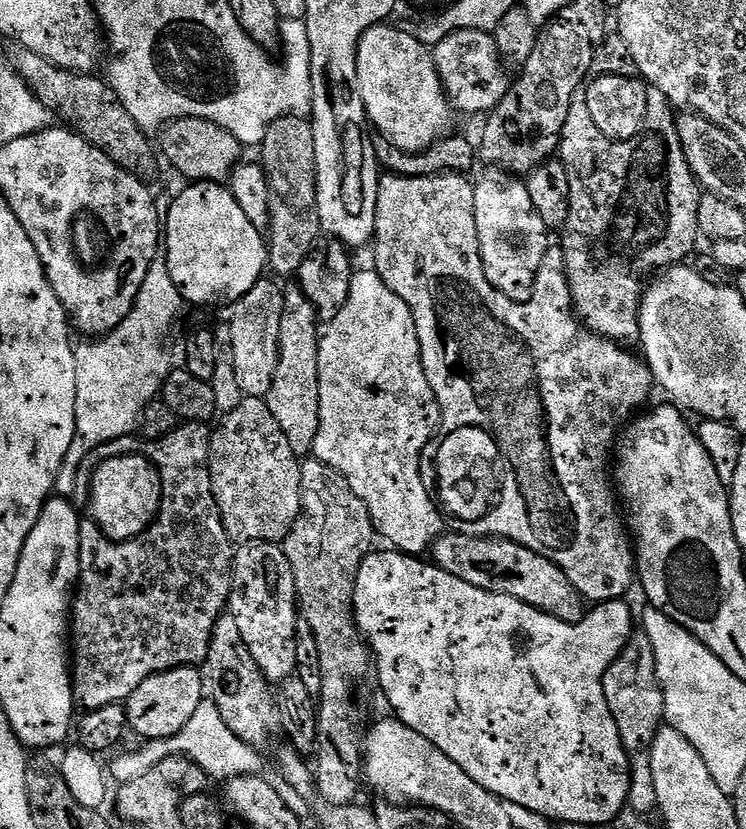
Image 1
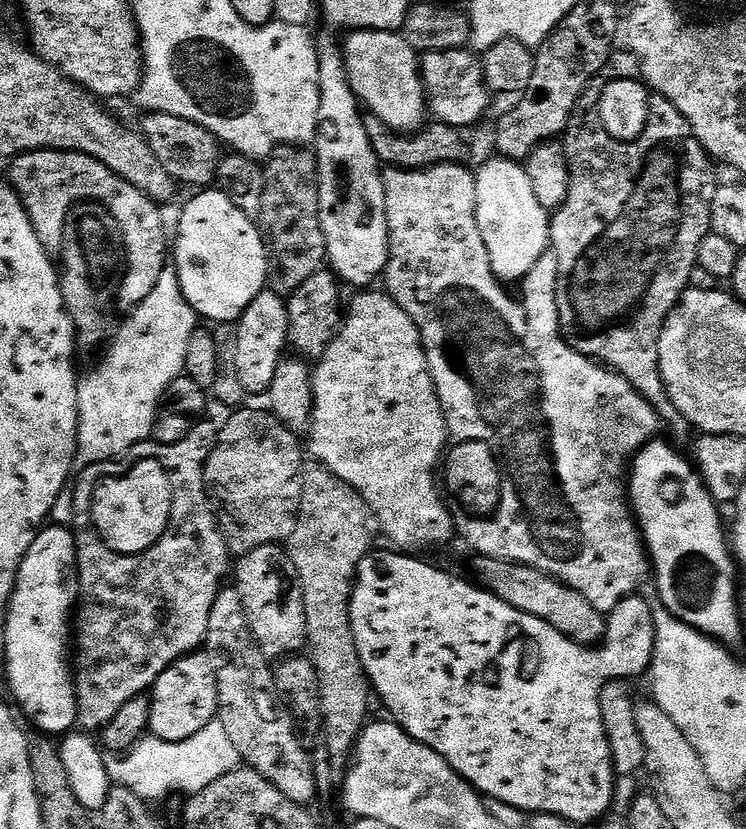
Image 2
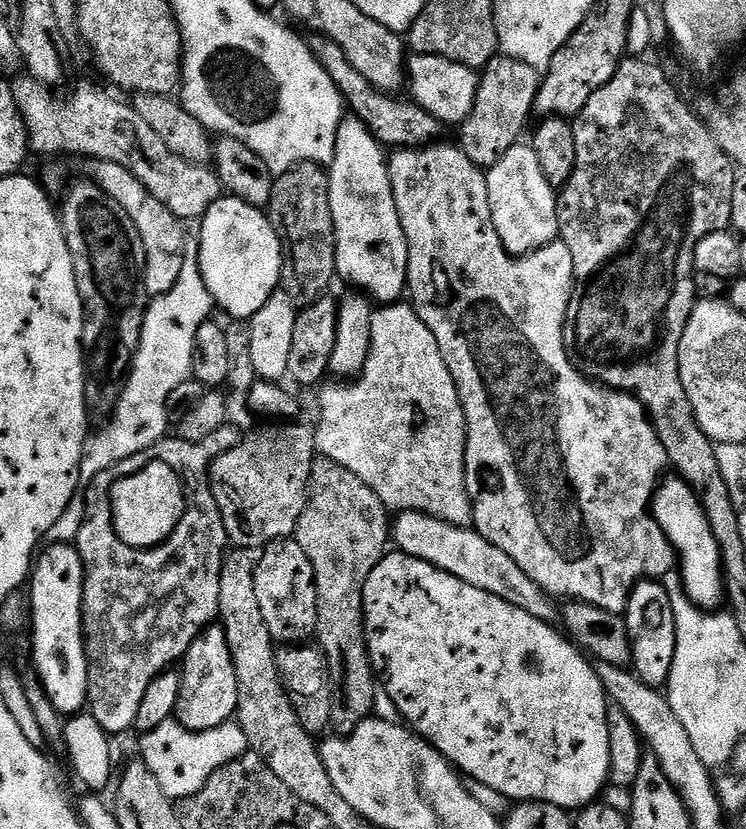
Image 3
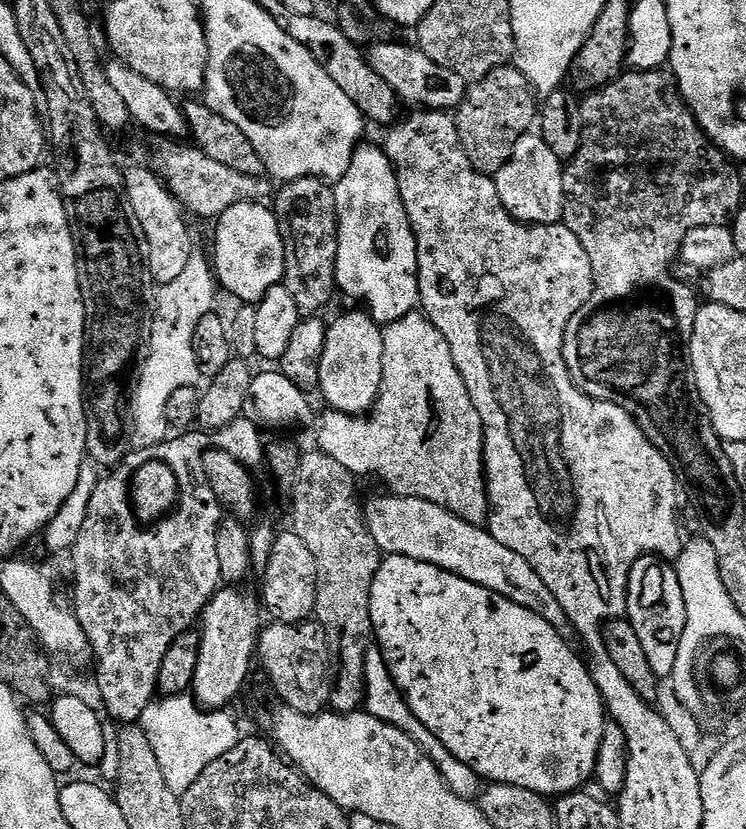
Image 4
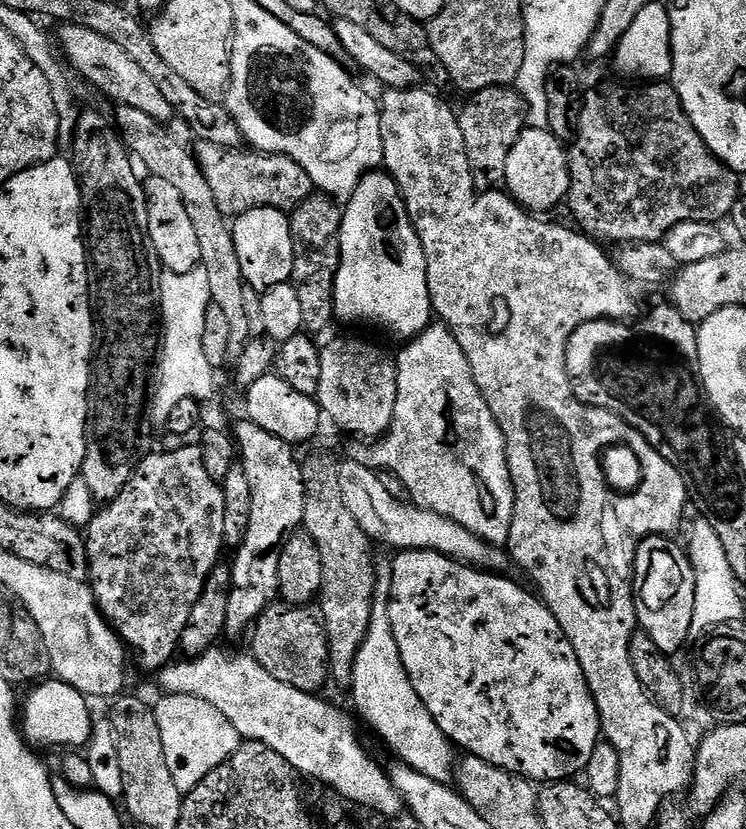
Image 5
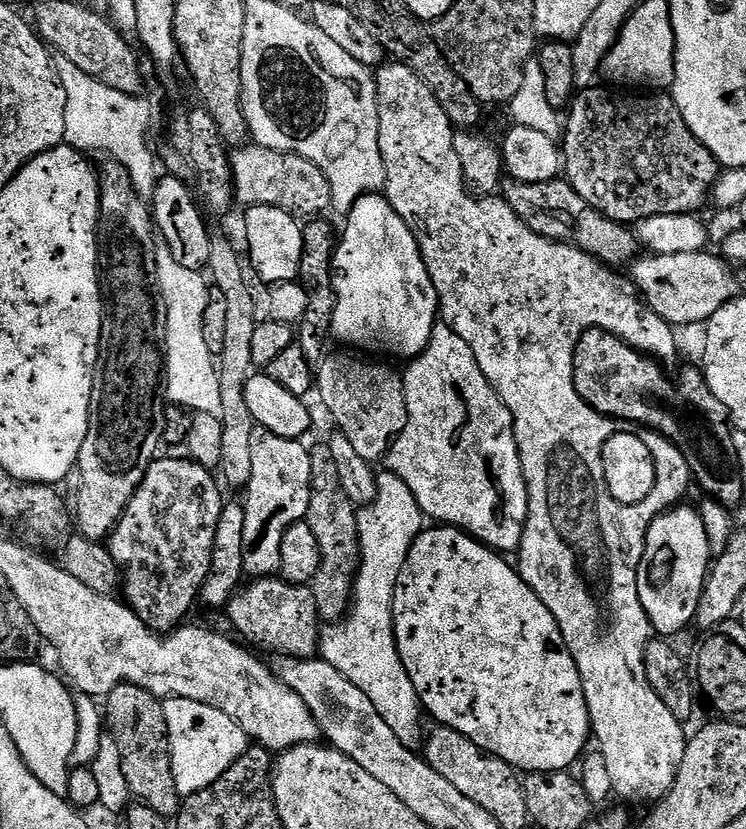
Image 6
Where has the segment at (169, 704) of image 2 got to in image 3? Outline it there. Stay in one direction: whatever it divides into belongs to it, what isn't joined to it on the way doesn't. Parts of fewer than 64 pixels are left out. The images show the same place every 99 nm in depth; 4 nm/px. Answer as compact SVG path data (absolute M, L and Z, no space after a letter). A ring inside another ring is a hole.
M209 627L199 636L188 648L182 667L184 677L178 680L180 697L177 698L174 713L178 723L191 732L205 732L229 723L236 716L238 680L223 627Z

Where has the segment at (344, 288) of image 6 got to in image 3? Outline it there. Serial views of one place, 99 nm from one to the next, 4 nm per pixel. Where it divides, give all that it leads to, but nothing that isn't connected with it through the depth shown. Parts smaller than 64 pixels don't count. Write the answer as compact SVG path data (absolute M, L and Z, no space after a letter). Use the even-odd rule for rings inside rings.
M345 115L338 126L334 158L328 173L330 210L336 231L336 275L342 281L353 284L353 289L367 294L377 305L395 304L405 295L408 287L408 243L398 218L398 206L394 202L394 190L388 173L388 156L384 145L379 144L359 118Z

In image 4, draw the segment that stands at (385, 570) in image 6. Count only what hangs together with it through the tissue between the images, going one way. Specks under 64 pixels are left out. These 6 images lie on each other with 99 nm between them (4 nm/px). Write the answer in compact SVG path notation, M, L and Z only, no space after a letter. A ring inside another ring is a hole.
M369 647L364 654L363 681L363 703L366 705L367 712L374 718L378 718L382 722L386 722L390 726L394 726L406 733L430 757L434 762L434 766L438 766L442 778L450 786L450 790L454 790L454 794L458 794L467 800L475 801L482 791L480 777L476 775L474 770L470 770L470 766L466 766L466 762L458 762L458 758L454 758L454 754L450 754L450 750L446 750L446 746L442 746L438 742L438 738L434 738L434 734L430 734L430 730L426 730L426 726L422 726L422 722L418 722L418 718L414 718L410 706L404 700L404 696L400 693L400 688L390 674L388 663L384 661L384 655L380 653L379 647Z

